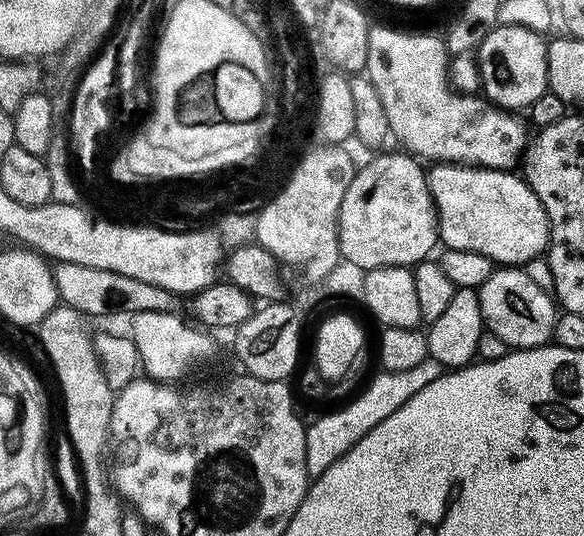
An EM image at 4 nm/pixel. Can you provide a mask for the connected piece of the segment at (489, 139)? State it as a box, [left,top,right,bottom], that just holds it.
[364,24,528,171]

